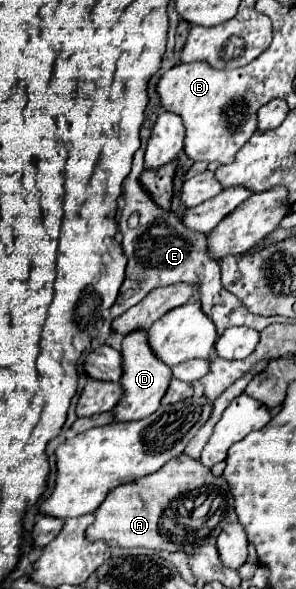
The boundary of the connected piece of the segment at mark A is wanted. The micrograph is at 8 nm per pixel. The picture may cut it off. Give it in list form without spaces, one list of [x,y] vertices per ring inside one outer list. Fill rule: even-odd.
[[[180,454],[158,472],[112,490],[100,504],[100,510],[96,510],[94,522],[86,530],[86,538],[90,542],[104,540],[108,546],[120,548],[142,546],[168,552],[194,552],[198,548],[194,536],[208,518],[214,498],[212,492],[230,498],[230,488],[224,478],[212,476],[206,466]]]

